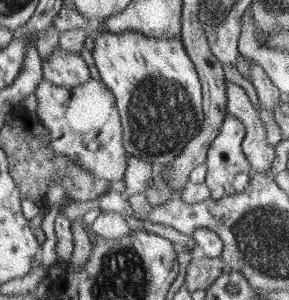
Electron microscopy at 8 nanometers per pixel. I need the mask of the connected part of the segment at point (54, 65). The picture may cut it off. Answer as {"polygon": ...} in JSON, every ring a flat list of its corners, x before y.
{"polygon":[[57,49,42,60,42,78,58,87,77,89,90,79,85,61,79,56]]}

